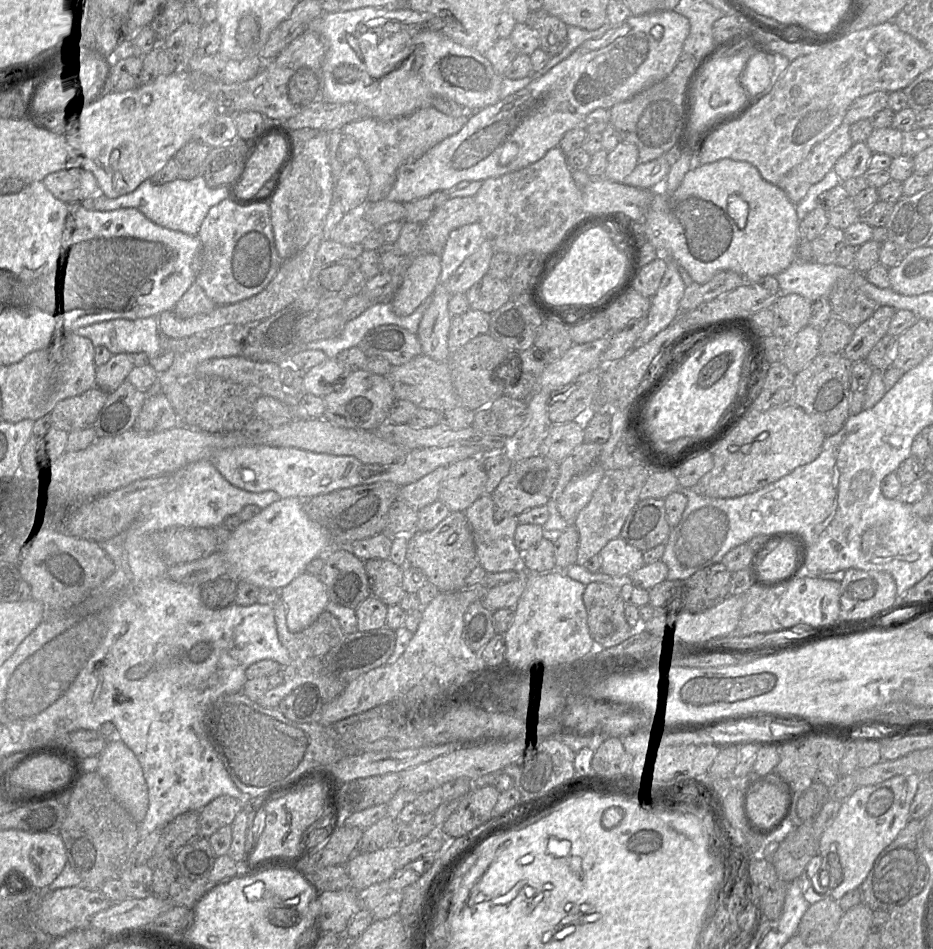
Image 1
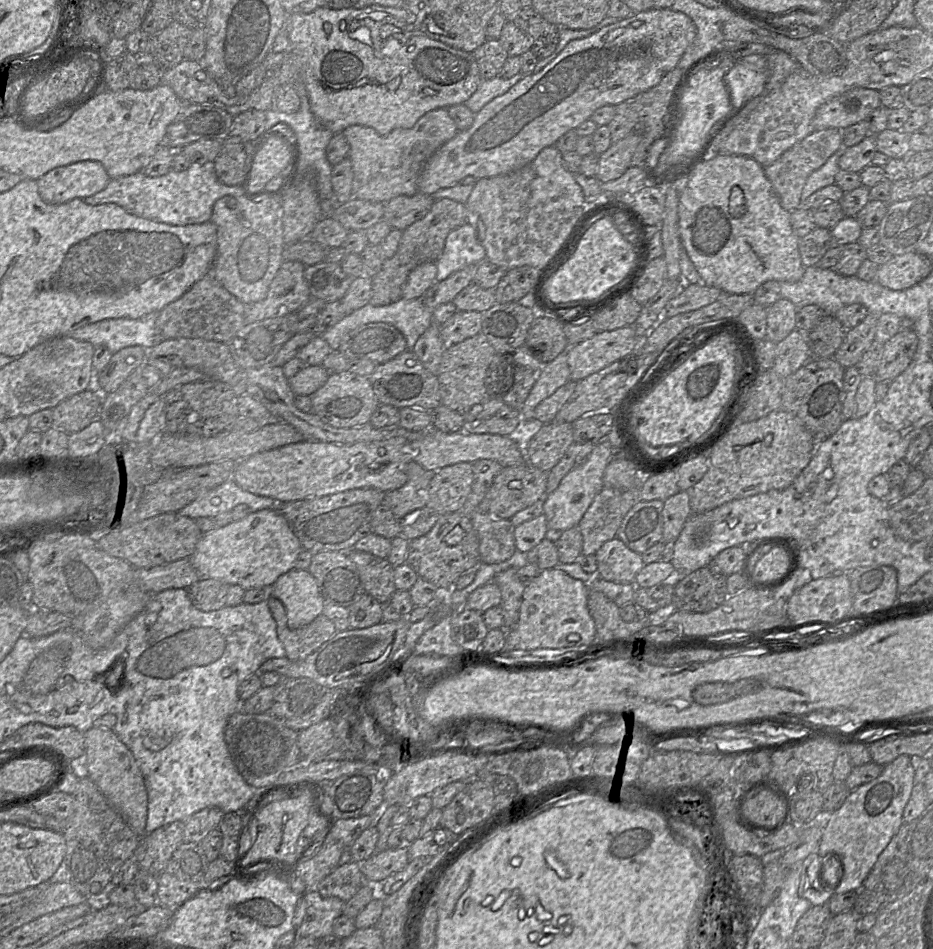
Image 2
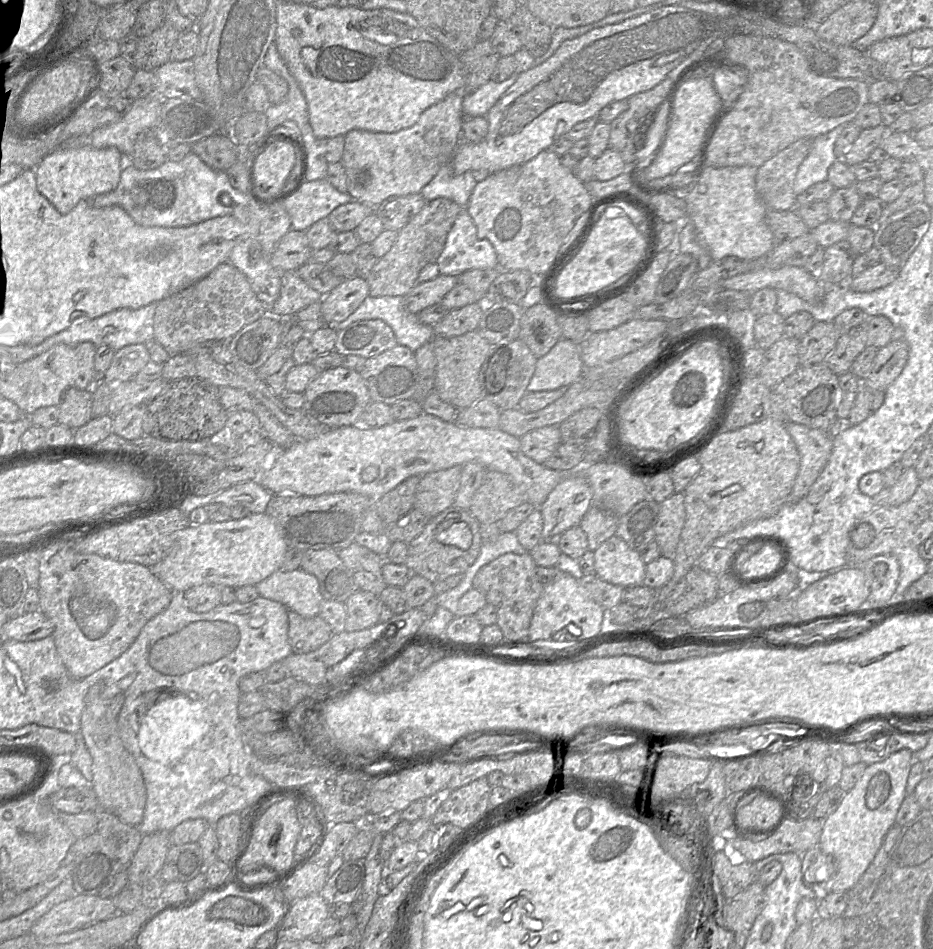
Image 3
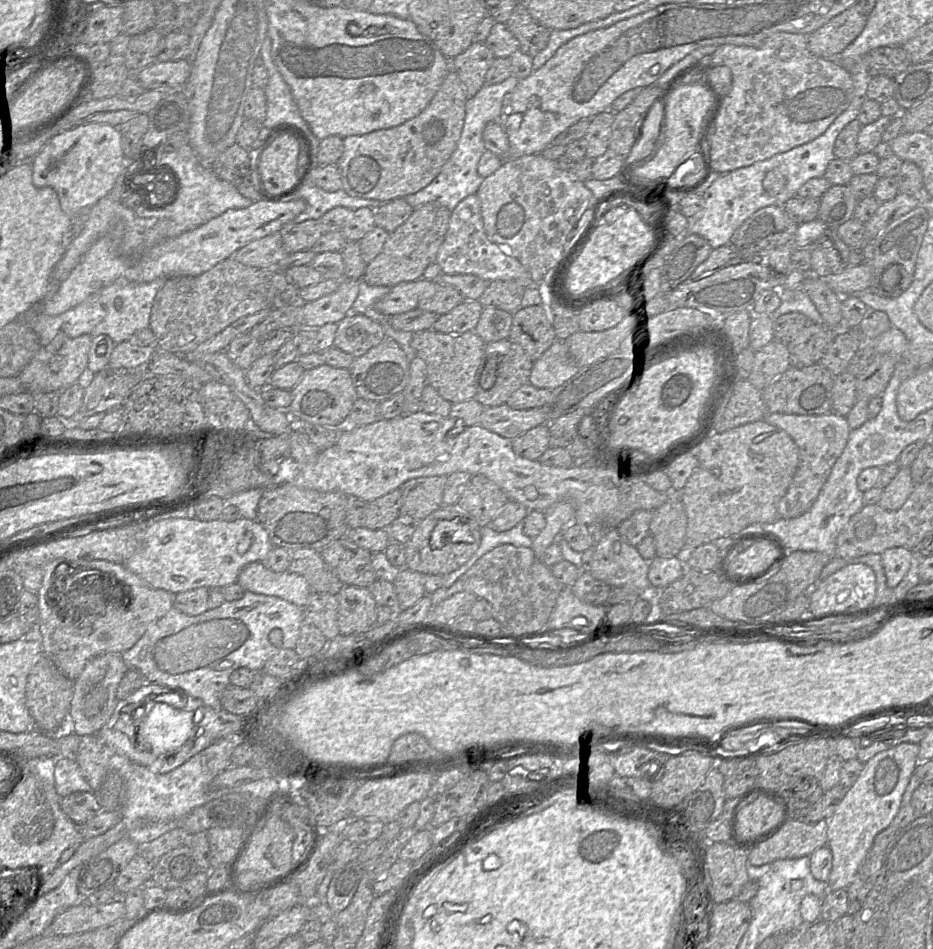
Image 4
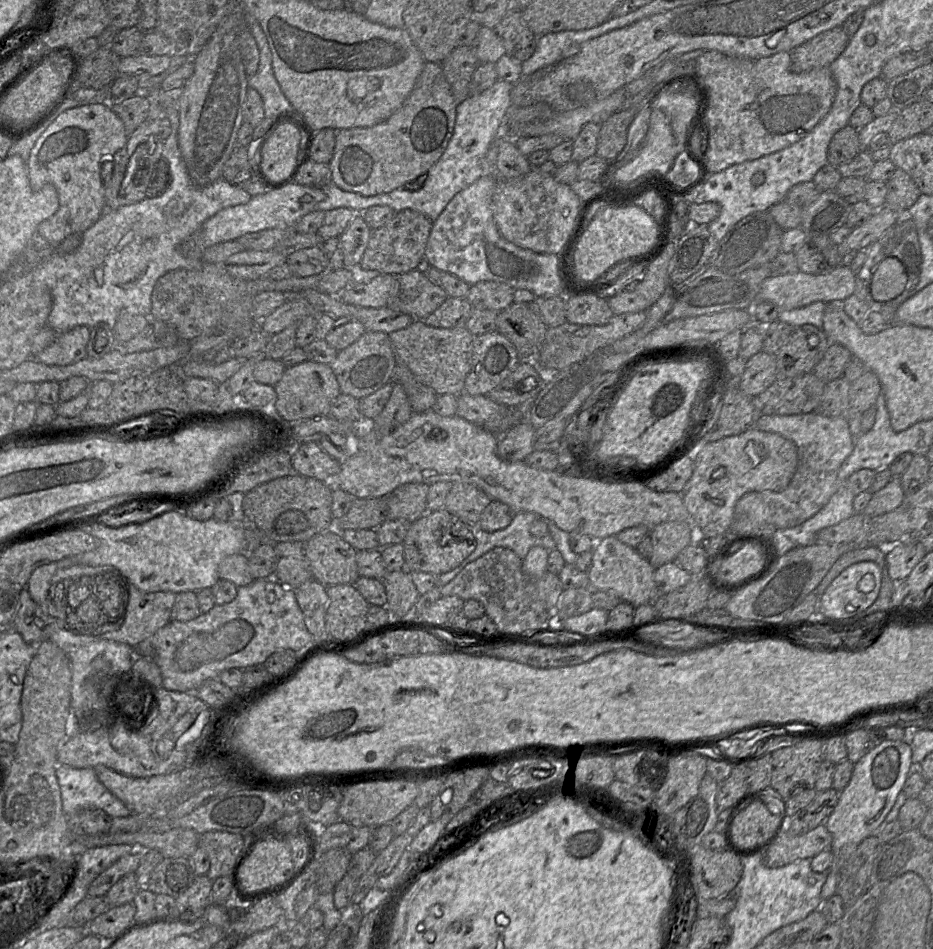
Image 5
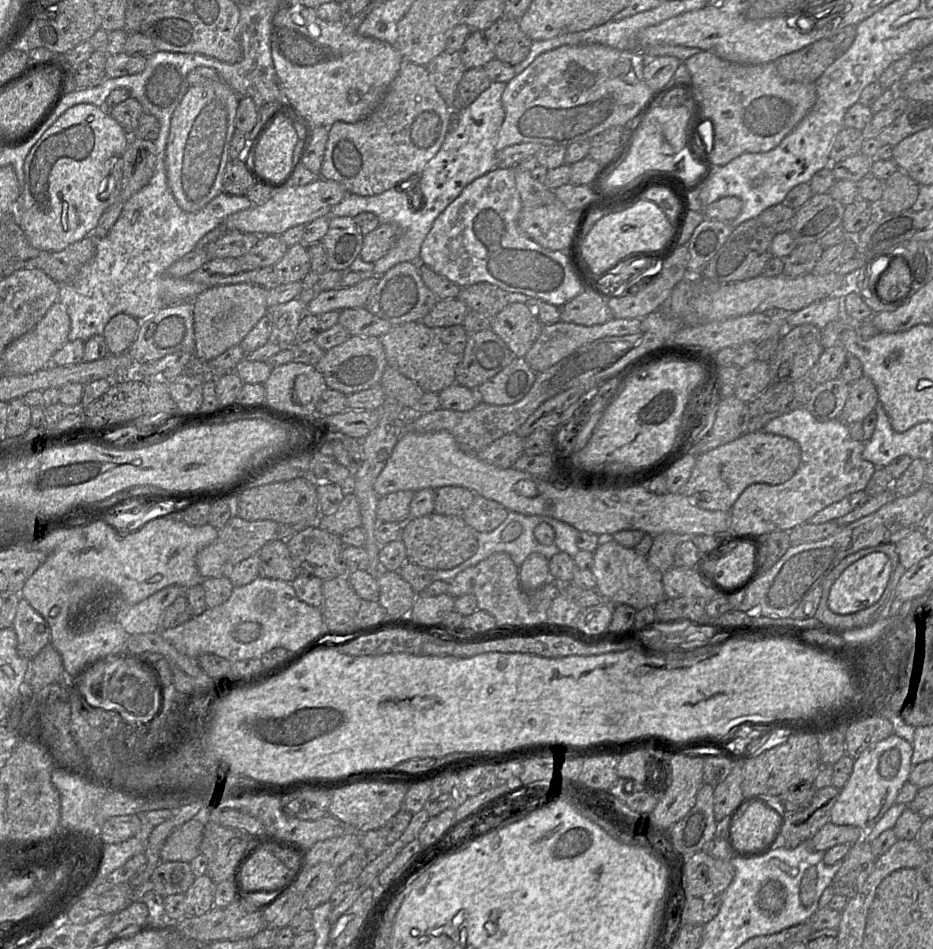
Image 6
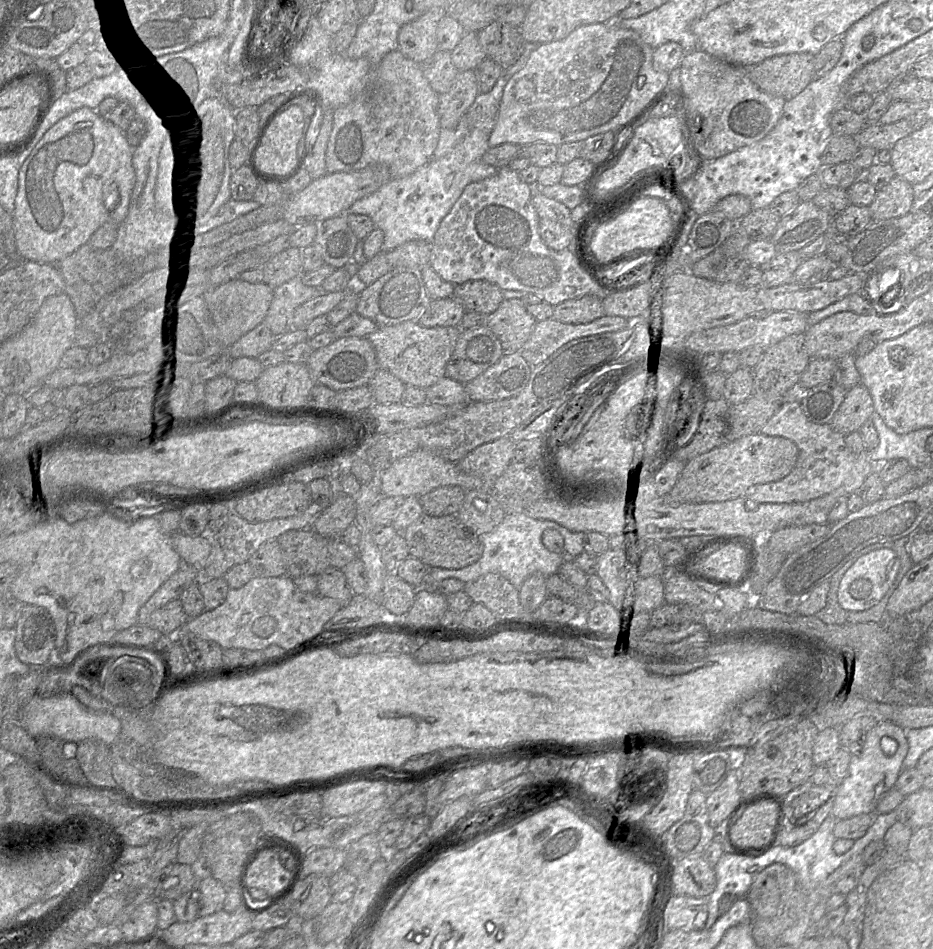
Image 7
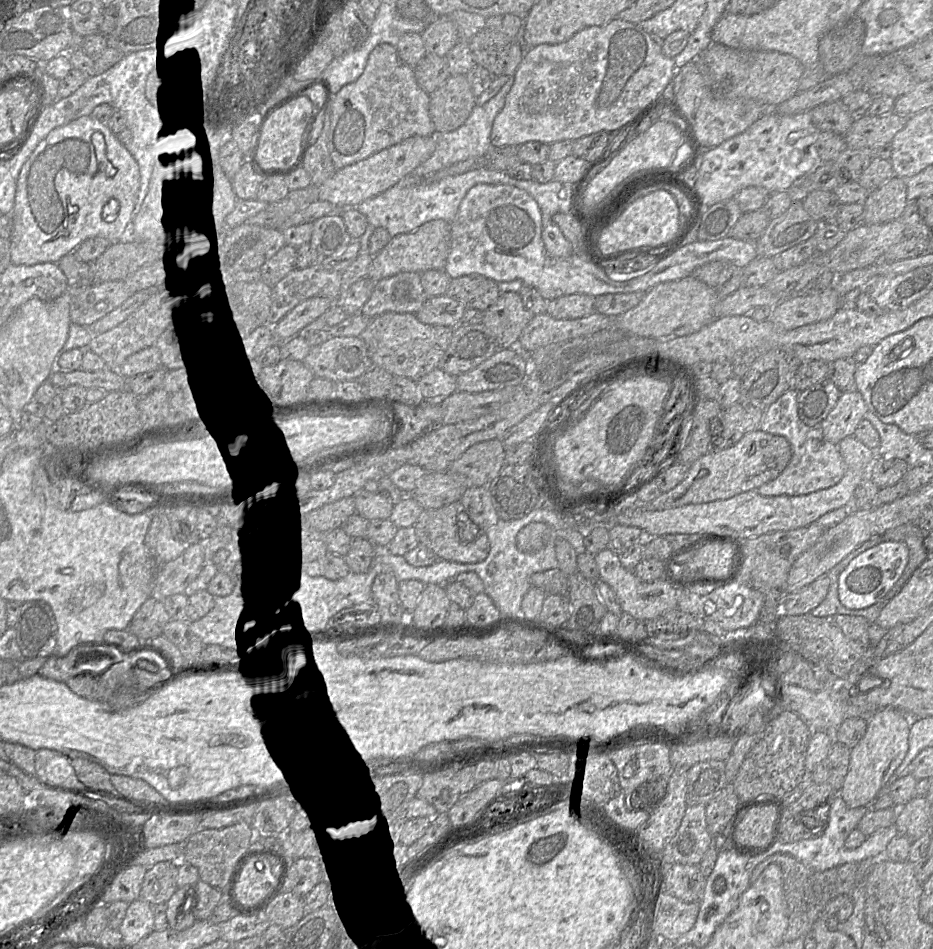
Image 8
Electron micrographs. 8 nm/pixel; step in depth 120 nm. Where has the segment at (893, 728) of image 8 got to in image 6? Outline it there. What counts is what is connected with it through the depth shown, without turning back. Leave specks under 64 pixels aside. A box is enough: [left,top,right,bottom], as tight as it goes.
[830,734,912,832]

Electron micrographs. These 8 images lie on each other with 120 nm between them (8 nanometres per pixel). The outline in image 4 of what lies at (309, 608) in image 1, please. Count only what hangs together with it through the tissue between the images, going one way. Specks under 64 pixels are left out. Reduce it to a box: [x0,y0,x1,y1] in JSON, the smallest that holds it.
[237,562,312,609]

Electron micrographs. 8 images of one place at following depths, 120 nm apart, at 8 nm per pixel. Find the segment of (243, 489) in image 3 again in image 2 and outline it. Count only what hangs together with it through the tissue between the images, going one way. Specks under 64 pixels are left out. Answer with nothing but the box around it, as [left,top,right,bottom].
[178,480,278,520]

